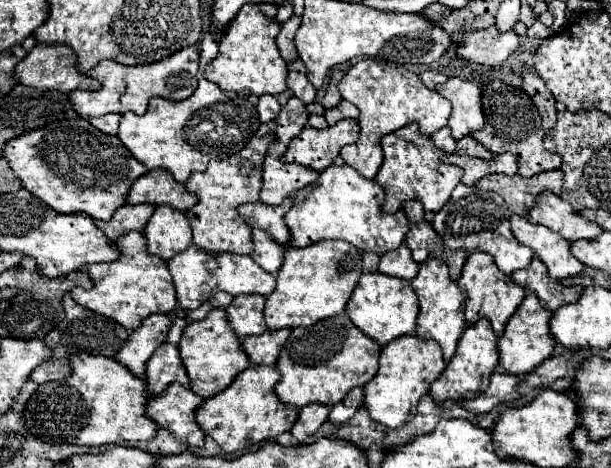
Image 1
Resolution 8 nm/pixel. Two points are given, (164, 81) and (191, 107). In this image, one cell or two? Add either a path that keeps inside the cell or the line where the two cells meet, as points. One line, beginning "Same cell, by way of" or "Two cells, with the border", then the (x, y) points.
Two cells, with the border (142, 115), (148, 111), (152, 98), (160, 97), (170, 102), (180, 103), (192, 96), (198, 86), (196, 75), (199, 71), (199, 60)

